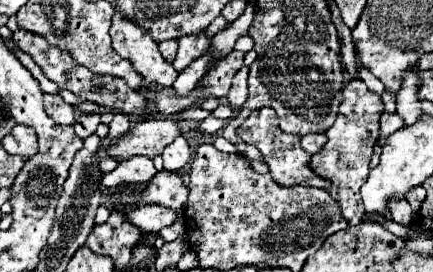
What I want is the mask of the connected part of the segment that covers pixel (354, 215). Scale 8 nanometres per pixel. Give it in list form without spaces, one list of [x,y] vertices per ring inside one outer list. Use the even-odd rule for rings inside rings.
[[[352,79],[344,89],[342,89],[342,103],[338,109],[338,117],[334,121],[334,125],[326,131],[326,145],[324,149],[320,149],[318,153],[312,155],[310,159],[310,169],[314,169],[314,173],[318,173],[318,177],[322,175],[322,179],[328,179],[332,183],[330,187],[330,195],[338,201],[340,209],[342,209],[342,217],[350,223],[350,225],[358,225],[362,223],[364,217],[364,205],[360,199],[360,187],[366,183],[368,179],[368,171],[370,171],[370,159],[372,159],[372,149],[378,141],[378,121],[380,121],[380,113],[384,111],[382,99],[380,95],[372,93],[362,79]]]

